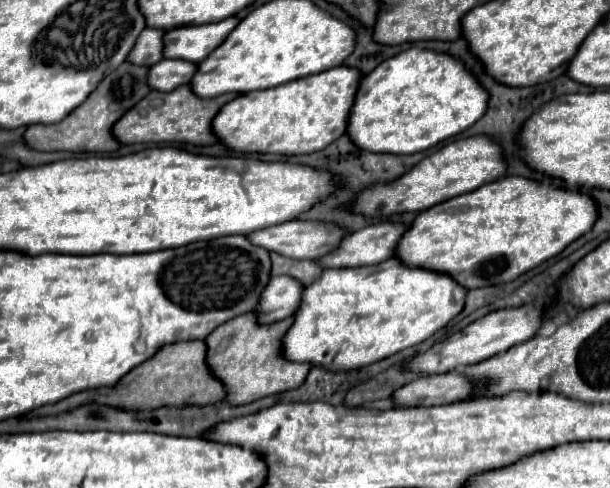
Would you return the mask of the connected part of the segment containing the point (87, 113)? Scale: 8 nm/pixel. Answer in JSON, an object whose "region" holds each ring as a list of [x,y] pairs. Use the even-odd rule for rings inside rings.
{"region":[[[124,62],[122,66],[118,66],[118,70],[114,70],[112,74],[104,78],[102,86],[98,86],[98,90],[94,90],[94,94],[90,94],[90,98],[86,98],[86,102],[78,106],[78,110],[74,110],[74,114],[68,114],[62,122],[56,122],[56,124],[28,126],[24,140],[34,150],[46,150],[46,152],[54,152],[54,150],[114,152],[118,150],[122,144],[114,138],[112,128],[138,100],[142,100],[152,90],[148,86],[148,70],[150,70],[148,66],[136,66],[132,62]]]}

